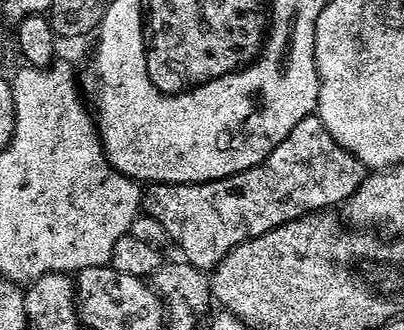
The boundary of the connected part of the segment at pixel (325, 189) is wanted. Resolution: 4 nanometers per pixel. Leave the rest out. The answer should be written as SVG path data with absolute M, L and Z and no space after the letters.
M317 115L300 119L290 134L272 150L256 167L248 171L240 171L231 177L215 181L201 181L191 185L159 185L151 184L144 193L144 213L147 217L155 217L162 224L167 238L171 242L178 241L182 248L181 256L203 271L212 271L240 243L251 241L254 237L264 235L284 223L304 217L307 213L316 213L338 207L345 203L364 183L368 170L356 155L342 149L328 135L328 127L324 127Z

